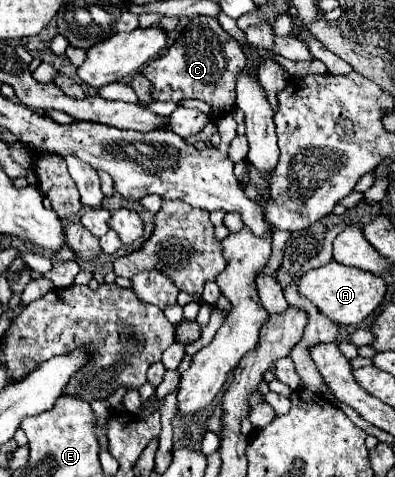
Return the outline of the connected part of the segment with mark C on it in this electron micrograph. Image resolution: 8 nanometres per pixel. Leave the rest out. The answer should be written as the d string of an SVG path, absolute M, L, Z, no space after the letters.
M193 17L179 39L157 59L149 61L141 73L153 83L155 101L201 99L213 107L213 117L235 109L235 77L245 65L245 55L237 39L229 39L225 29L213 17Z

